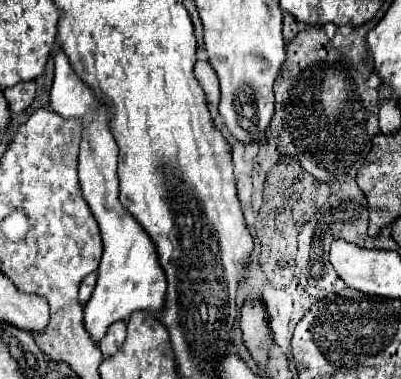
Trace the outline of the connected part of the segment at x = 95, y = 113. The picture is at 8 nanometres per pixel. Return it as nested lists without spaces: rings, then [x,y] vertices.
[[[62,49],[56,51],[56,73],[54,85],[50,91],[50,107],[64,117],[78,117],[82,121],[82,141],[80,141],[80,163],[78,177],[82,185],[84,199],[88,201],[102,233],[104,255],[98,267],[98,283],[84,307],[84,323],[94,341],[100,341],[106,335],[106,329],[118,321],[128,319],[134,311],[162,311],[162,303],[166,299],[166,277],[160,267],[156,245],[148,239],[148,233],[134,223],[132,215],[124,211],[124,205],[118,199],[118,147],[112,139],[108,127],[108,111],[100,99],[96,99],[94,91],[80,81],[76,71],[72,71],[70,59]]]

